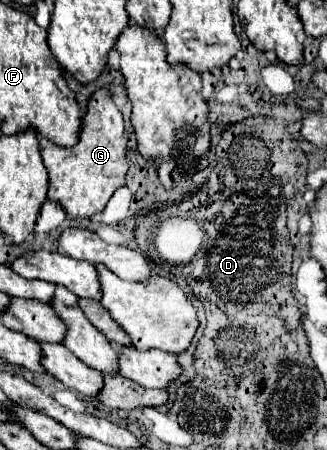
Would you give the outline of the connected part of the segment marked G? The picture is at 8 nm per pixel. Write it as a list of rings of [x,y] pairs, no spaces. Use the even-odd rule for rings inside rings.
[[[109,88],[93,92],[87,104],[87,114],[79,132],[79,142],[71,148],[57,146],[51,140],[41,138],[41,156],[49,170],[49,192],[47,196],[59,202],[71,218],[89,218],[103,212],[111,194],[125,182],[127,172],[127,140],[123,134],[123,116],[113,104]]]

